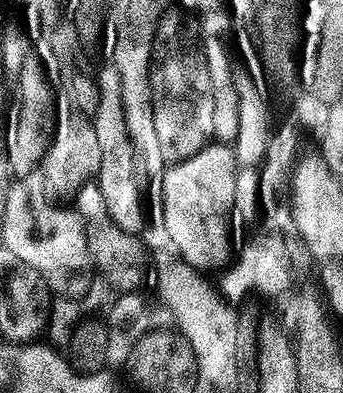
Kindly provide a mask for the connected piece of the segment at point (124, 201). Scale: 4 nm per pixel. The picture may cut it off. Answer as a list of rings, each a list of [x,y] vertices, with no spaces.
[[[113,64],[96,73],[98,90],[98,106],[94,112],[96,127],[96,143],[100,143],[100,167],[96,174],[96,183],[100,187],[100,195],[104,195],[106,214],[125,233],[137,234],[142,225],[142,193],[138,190],[140,178],[134,162],[134,148],[124,123],[124,107],[120,91],[120,75],[114,70]]]

